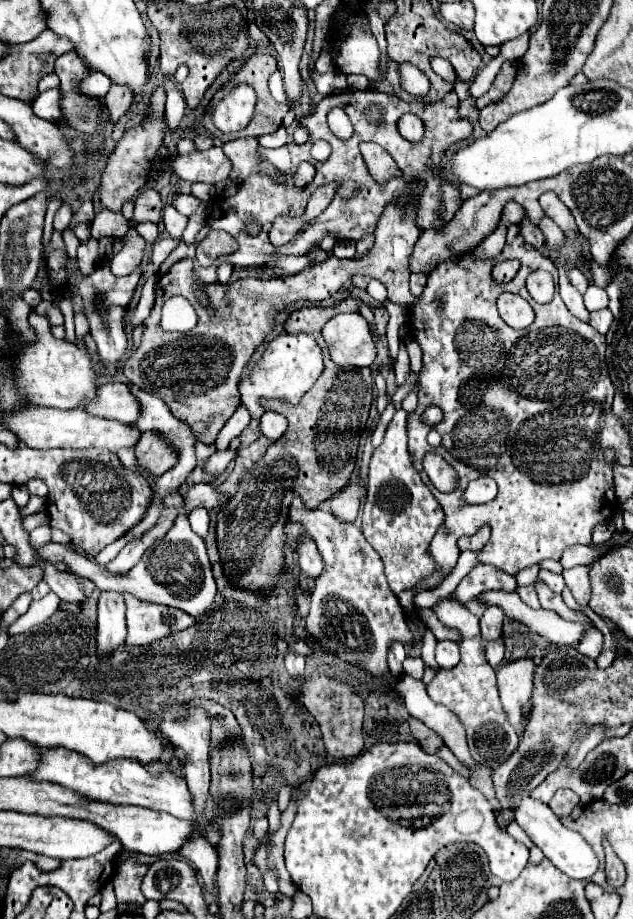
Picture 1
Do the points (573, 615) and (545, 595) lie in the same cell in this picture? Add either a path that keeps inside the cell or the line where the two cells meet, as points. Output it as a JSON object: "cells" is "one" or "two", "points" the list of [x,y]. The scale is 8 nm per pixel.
{"cells":"one","points":[[562,610],[545,603]]}

